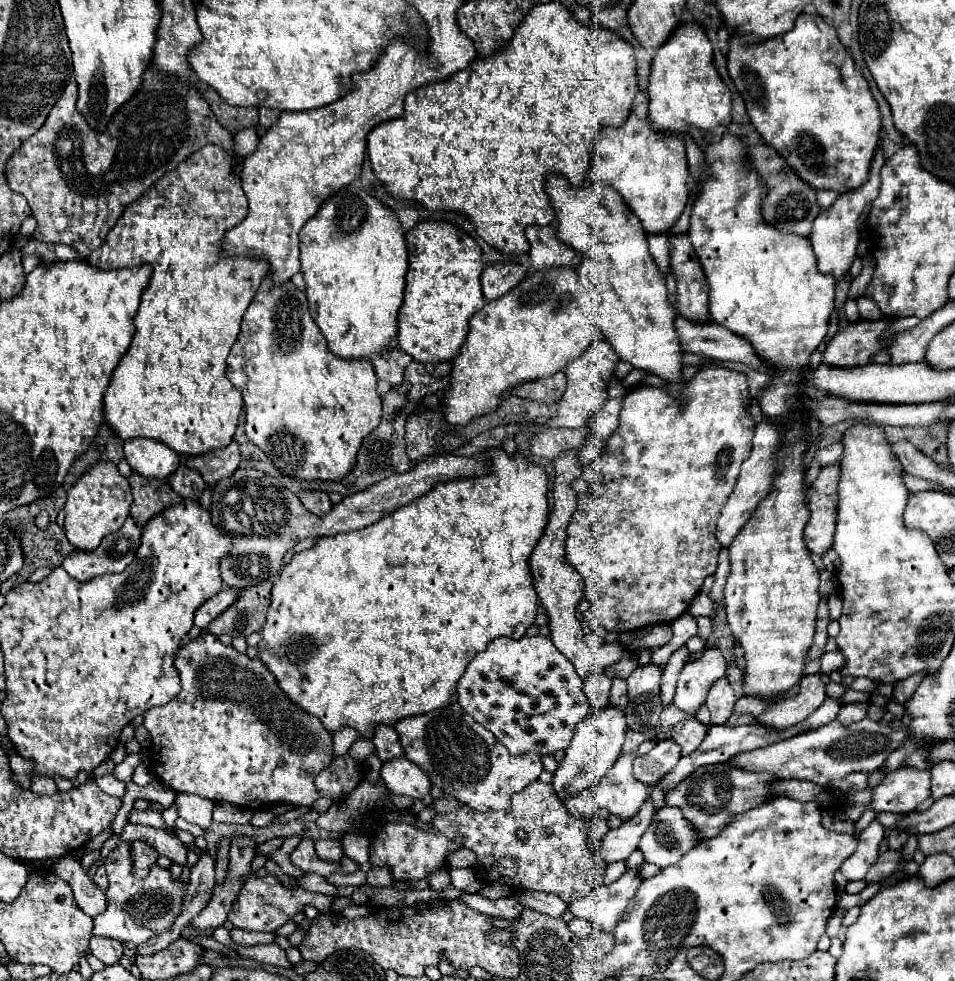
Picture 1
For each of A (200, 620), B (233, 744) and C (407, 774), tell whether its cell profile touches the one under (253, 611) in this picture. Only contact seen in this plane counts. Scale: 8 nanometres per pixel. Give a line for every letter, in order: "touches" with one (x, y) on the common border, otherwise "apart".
A: touches (224, 609)
B: touches (211, 632)
C: apart

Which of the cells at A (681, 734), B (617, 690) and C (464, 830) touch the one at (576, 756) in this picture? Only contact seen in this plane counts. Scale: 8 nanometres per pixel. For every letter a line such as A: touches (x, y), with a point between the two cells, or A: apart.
A: apart
B: touches (616, 705)
C: touches (555, 792)

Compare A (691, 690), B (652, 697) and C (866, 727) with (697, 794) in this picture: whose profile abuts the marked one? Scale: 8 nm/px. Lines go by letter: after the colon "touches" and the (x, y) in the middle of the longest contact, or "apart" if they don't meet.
A: apart
B: apart
C: touches (750, 771)

